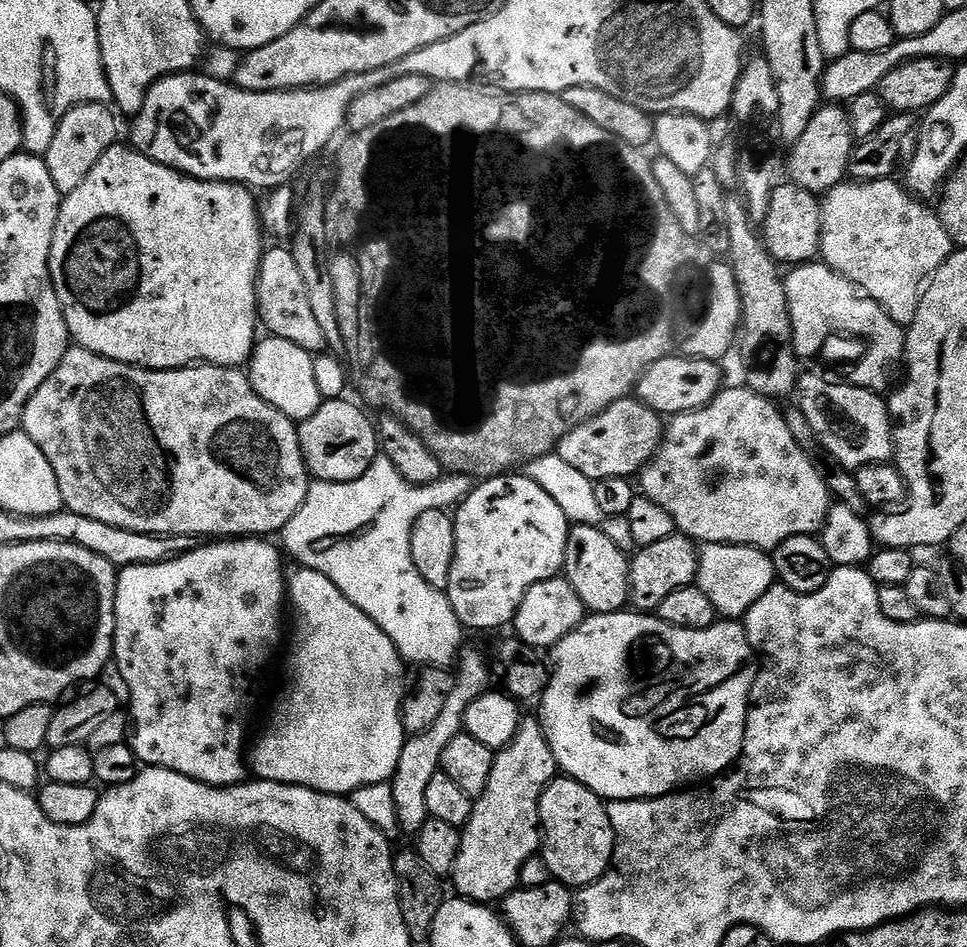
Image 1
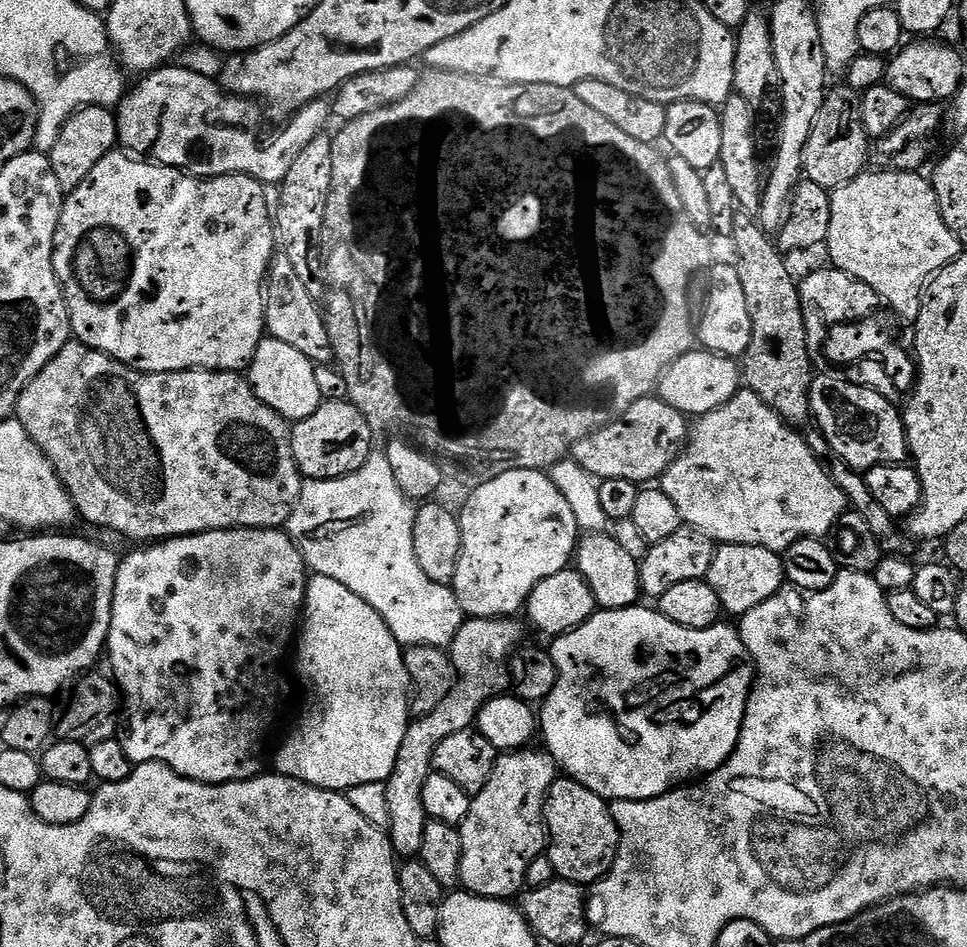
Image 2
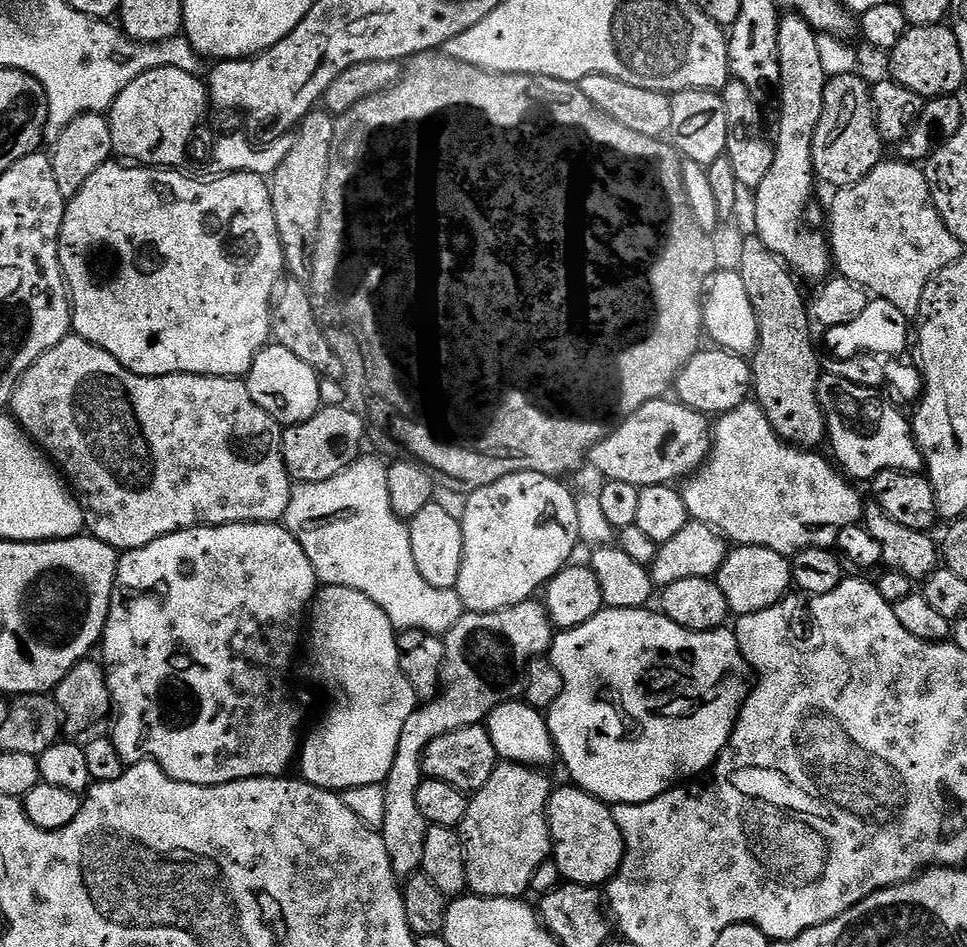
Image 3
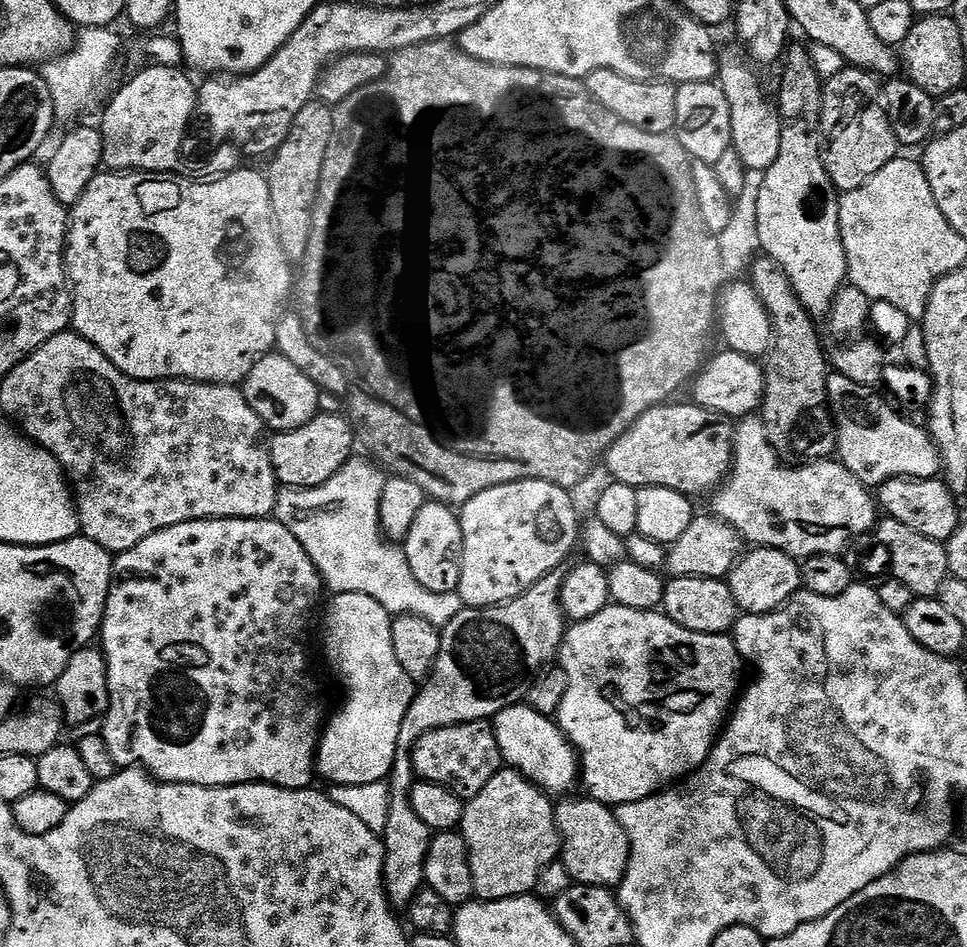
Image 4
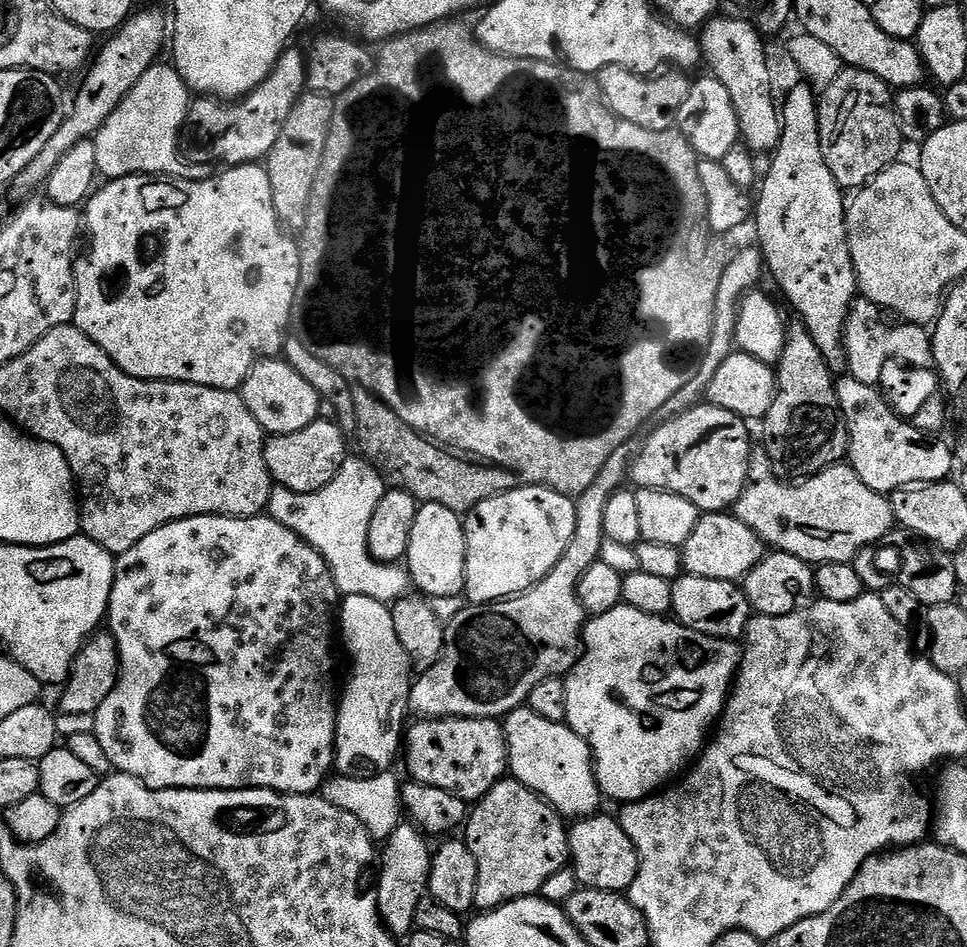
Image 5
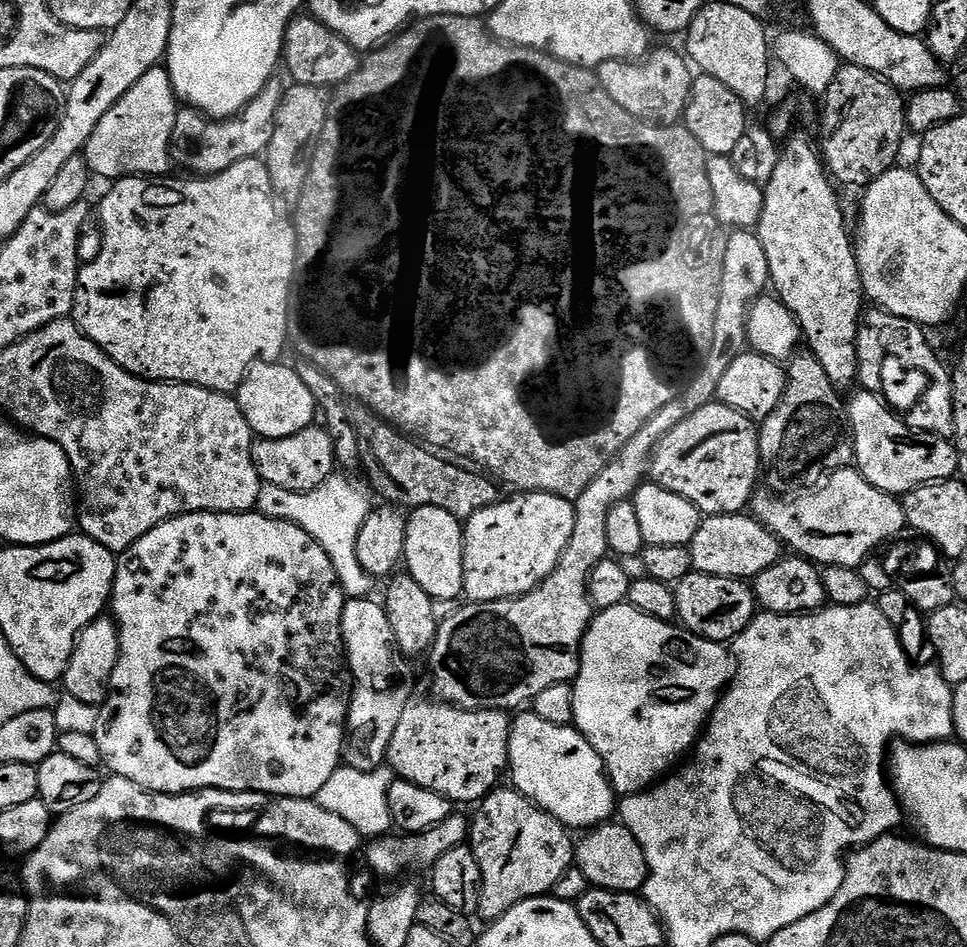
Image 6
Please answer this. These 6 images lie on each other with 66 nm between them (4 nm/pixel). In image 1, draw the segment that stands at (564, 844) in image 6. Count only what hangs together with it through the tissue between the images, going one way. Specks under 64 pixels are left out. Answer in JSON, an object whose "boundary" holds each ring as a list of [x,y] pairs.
{"boundary":[[[525,715],[512,741],[495,753],[490,782],[486,782],[486,790],[475,797],[472,817],[461,831],[450,877],[457,897],[491,905],[492,900],[503,901],[516,891],[522,866],[541,851],[540,795],[557,775],[556,759],[544,727],[535,715]]]}

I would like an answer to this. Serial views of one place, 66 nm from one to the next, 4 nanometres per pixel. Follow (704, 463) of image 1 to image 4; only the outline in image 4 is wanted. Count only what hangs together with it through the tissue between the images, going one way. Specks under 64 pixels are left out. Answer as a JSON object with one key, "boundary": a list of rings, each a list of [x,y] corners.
{"boundary":[[[744,418],[734,428],[732,471],[715,489],[711,511],[749,545],[773,548],[803,562],[810,556],[840,556],[848,543],[877,527],[878,504],[868,492],[869,485],[854,478],[839,459],[799,466],[781,460],[770,446],[763,419]]]}

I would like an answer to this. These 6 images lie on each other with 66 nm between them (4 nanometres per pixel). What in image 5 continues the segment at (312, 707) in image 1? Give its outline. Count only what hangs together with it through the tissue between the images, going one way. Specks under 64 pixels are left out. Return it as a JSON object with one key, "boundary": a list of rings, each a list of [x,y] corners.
{"boundary":[[[344,596],[338,608],[338,636],[344,639],[352,673],[348,676],[348,685],[342,688],[336,709],[334,768],[341,776],[377,776],[379,772],[389,771],[395,760],[397,763],[402,748],[402,728],[396,725],[396,719],[406,712],[408,695],[414,683],[413,665],[398,642],[398,634],[394,634],[392,609],[385,601],[365,596]]]}

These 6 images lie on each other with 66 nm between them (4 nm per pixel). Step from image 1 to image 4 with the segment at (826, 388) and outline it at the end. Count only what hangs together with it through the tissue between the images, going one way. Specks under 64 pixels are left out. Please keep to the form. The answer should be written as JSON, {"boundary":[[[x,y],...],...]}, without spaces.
{"boundary":[[[833,371],[828,377],[828,402],[836,422],[838,459],[854,478],[879,486],[899,476],[931,480],[941,471],[940,452],[927,427],[911,424],[907,415],[892,409],[869,385],[856,385]]]}

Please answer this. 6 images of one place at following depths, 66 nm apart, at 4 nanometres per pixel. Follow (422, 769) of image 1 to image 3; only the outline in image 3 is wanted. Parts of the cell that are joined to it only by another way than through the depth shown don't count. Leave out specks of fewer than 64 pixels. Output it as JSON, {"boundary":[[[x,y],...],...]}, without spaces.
{"boundary":[[[533,598],[518,606],[497,612],[465,611],[449,632],[443,633],[444,675],[440,690],[433,700],[421,703],[406,718],[394,766],[382,785],[386,794],[386,822],[382,835],[390,866],[397,877],[407,878],[424,867],[426,834],[430,825],[422,818],[418,807],[418,786],[425,780],[422,758],[426,746],[442,734],[450,734],[471,724],[483,725],[493,710],[518,692],[518,677],[531,660],[543,657],[552,647],[554,625],[548,610],[539,599]]]}

